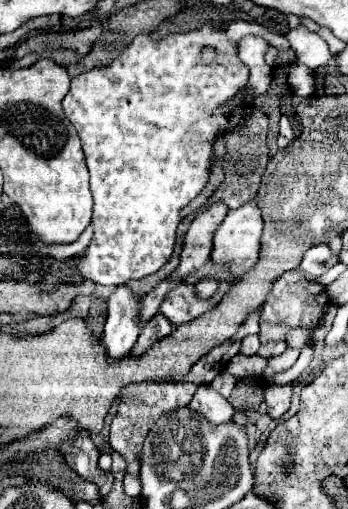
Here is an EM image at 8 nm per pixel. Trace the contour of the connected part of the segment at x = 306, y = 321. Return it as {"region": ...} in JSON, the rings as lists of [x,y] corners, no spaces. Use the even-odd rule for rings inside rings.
{"region":[[[298,269],[284,273],[276,283],[272,283],[272,291],[262,305],[260,311],[260,351],[262,357],[276,357],[286,351],[286,333],[296,327],[318,327],[324,317],[324,305],[330,301],[326,287],[306,279]],[[312,287],[312,289],[310,289]]]}

